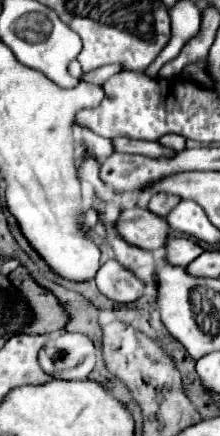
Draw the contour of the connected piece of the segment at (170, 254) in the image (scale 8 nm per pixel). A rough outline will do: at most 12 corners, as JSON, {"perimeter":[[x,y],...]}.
{"perimeter":[[172,238],[164,260],[188,266],[202,248],[188,238]]}

